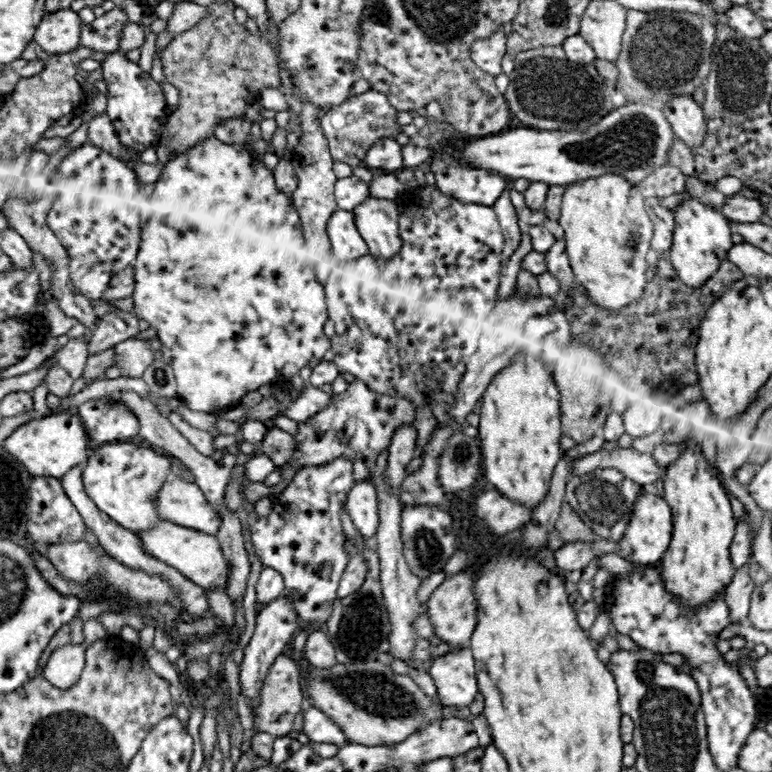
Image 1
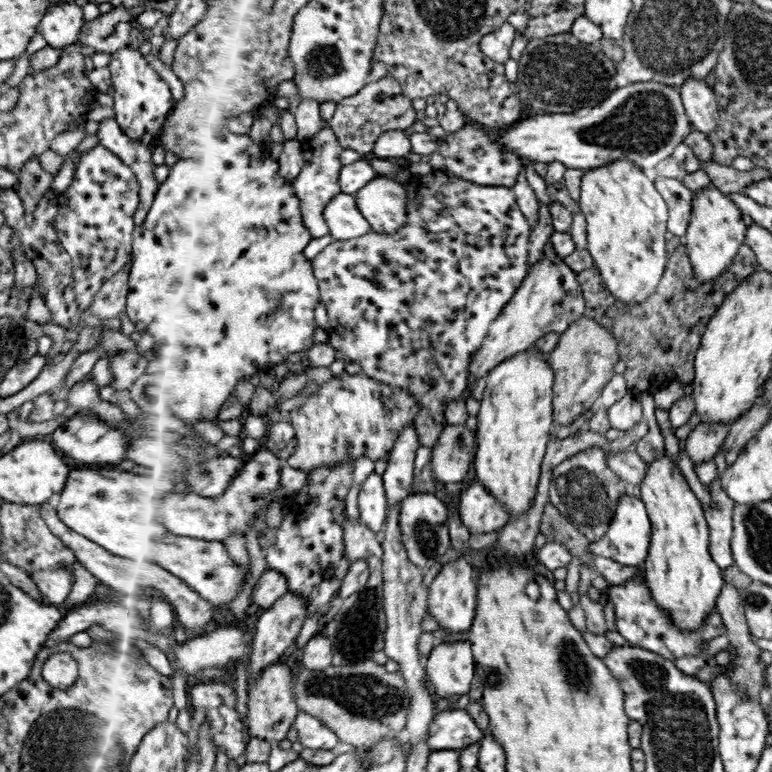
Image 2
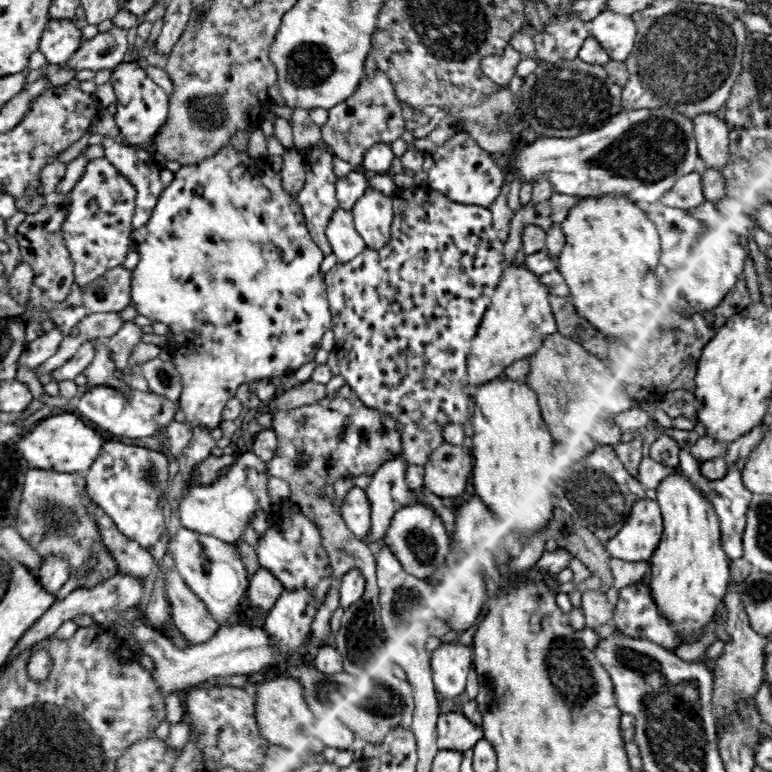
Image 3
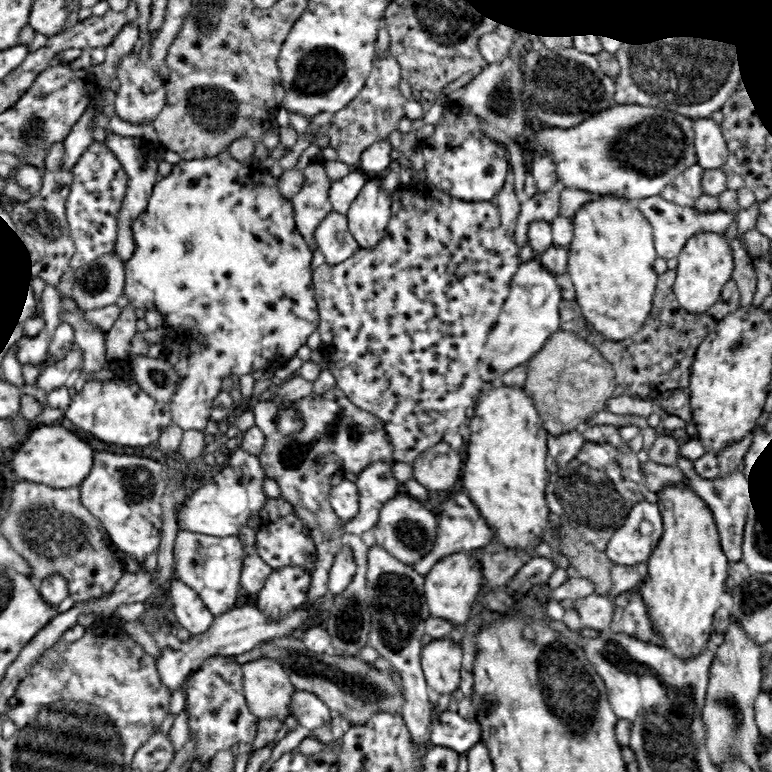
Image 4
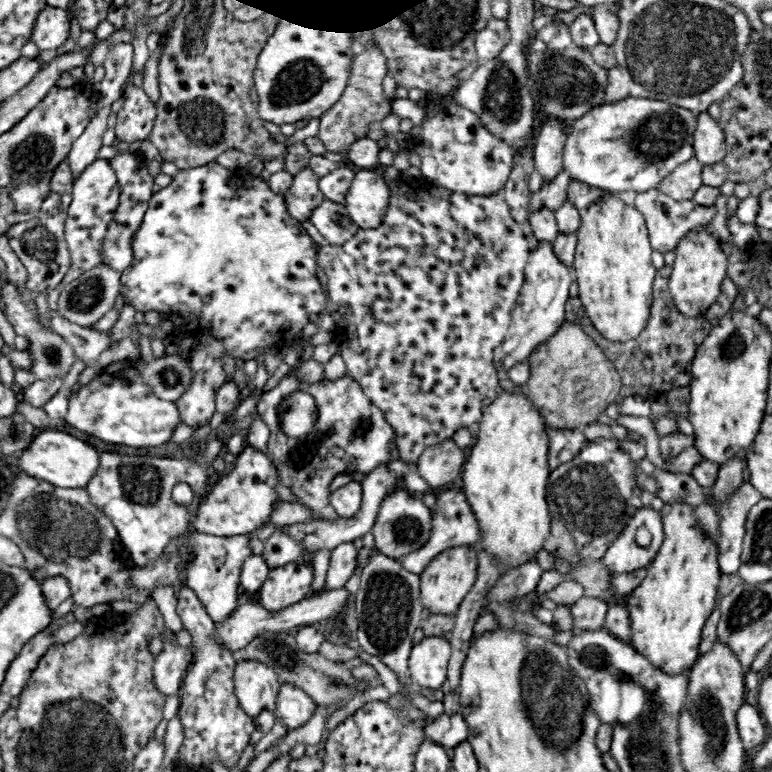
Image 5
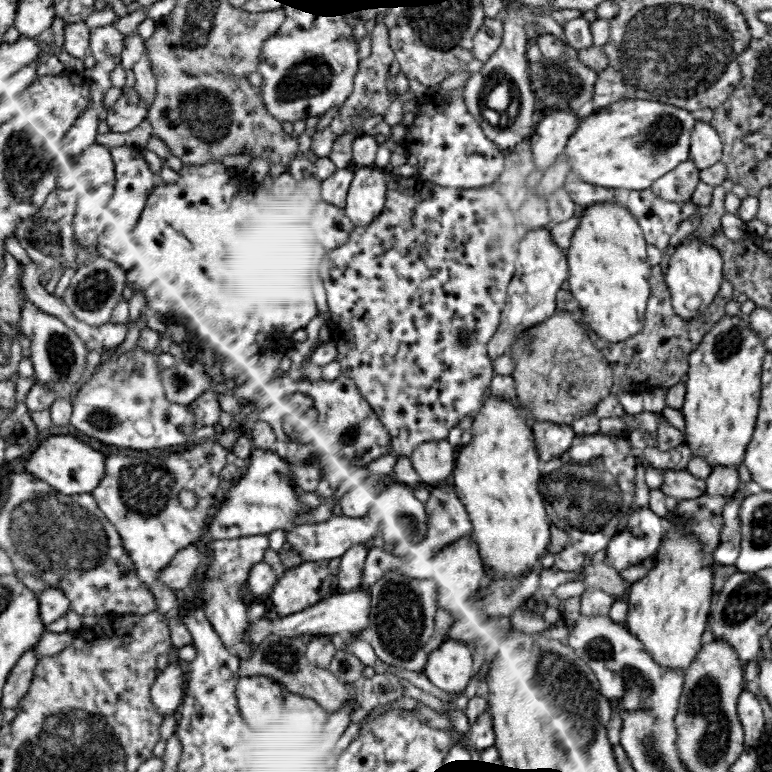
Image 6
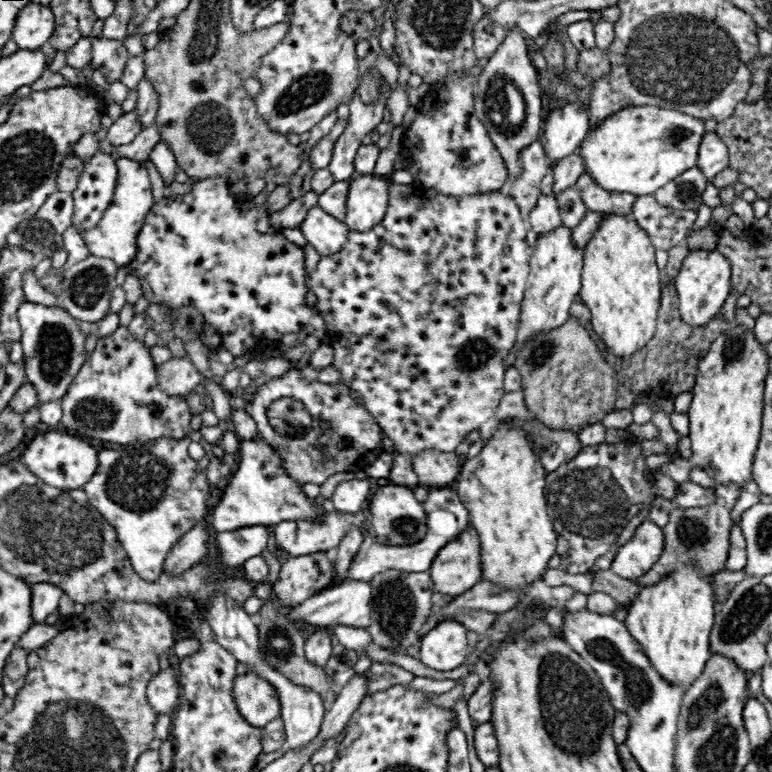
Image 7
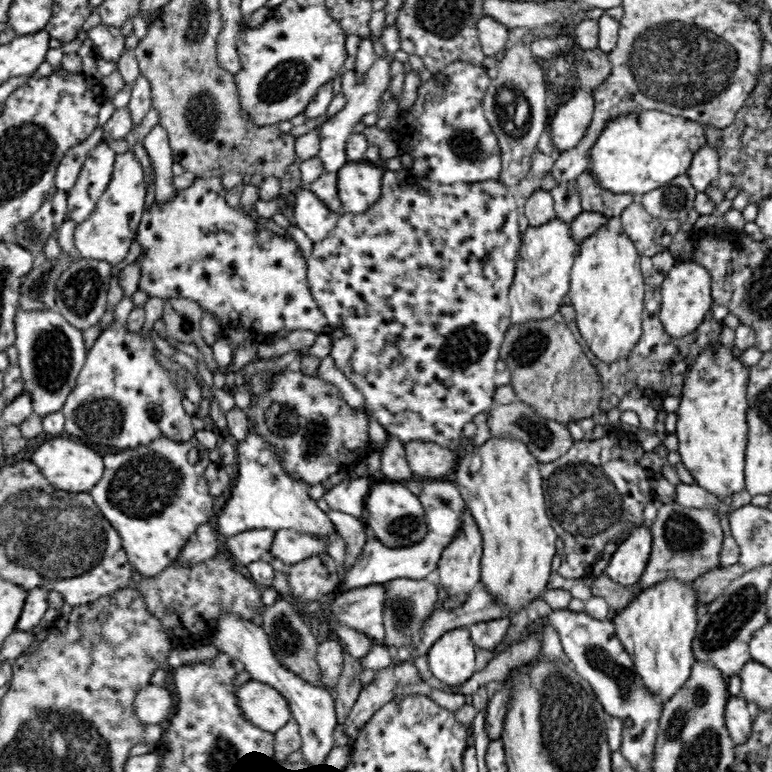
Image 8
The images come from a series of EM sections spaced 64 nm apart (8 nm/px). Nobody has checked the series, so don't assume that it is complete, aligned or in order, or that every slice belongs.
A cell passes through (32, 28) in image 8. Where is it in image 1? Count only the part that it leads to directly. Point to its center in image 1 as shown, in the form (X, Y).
(59, 33)

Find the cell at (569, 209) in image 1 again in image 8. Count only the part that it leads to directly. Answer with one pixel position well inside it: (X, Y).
(606, 284)

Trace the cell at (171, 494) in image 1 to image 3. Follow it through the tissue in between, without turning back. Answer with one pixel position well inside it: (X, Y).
(220, 511)

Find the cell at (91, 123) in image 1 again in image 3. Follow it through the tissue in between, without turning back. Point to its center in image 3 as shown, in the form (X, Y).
(139, 167)

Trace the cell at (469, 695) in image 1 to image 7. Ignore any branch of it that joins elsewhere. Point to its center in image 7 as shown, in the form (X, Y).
(443, 647)

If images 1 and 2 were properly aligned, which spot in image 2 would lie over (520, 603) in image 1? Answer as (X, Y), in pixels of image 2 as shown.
(514, 597)

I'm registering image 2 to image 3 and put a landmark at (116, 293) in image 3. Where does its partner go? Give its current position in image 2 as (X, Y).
(113, 300)

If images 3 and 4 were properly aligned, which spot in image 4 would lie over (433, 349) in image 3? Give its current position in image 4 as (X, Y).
(433, 355)

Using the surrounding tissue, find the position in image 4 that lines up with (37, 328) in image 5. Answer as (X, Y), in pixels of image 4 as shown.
(43, 314)

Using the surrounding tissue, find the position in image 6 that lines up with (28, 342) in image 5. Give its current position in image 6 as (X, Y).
(36, 338)

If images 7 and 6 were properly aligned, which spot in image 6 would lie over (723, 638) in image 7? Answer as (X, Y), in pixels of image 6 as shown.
(716, 629)

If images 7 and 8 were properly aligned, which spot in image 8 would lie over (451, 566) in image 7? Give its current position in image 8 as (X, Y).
(457, 570)

